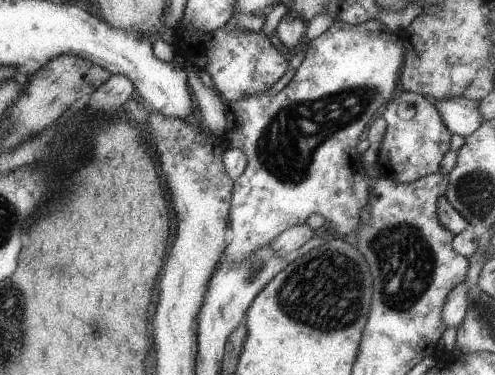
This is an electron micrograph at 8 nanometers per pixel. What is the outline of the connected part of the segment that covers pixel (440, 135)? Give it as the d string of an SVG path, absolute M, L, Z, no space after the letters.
M399 89L394 98L386 104L382 114L386 122L386 134L380 144L381 156L378 161L384 177L404 184L440 170L442 158L450 150L453 134L444 126L434 101L431 97Z

